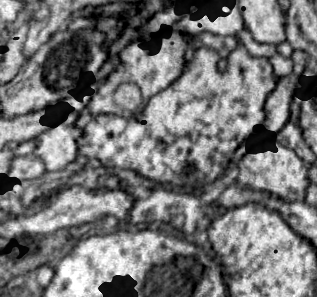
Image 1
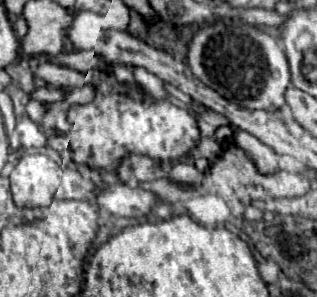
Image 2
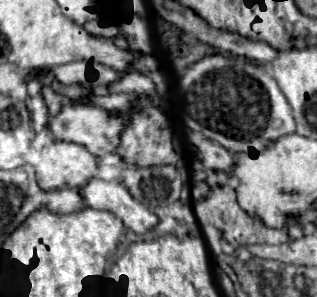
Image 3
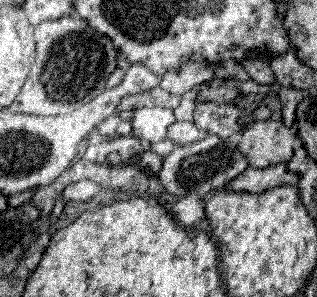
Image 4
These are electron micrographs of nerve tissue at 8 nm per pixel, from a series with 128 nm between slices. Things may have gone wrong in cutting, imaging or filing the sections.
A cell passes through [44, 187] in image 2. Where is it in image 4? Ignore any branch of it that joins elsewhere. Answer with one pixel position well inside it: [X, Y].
[266, 144]

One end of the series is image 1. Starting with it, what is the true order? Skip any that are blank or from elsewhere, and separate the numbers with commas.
1, 2, 3, 4

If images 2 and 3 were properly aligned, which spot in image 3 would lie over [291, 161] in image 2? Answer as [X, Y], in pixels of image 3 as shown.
[282, 204]

